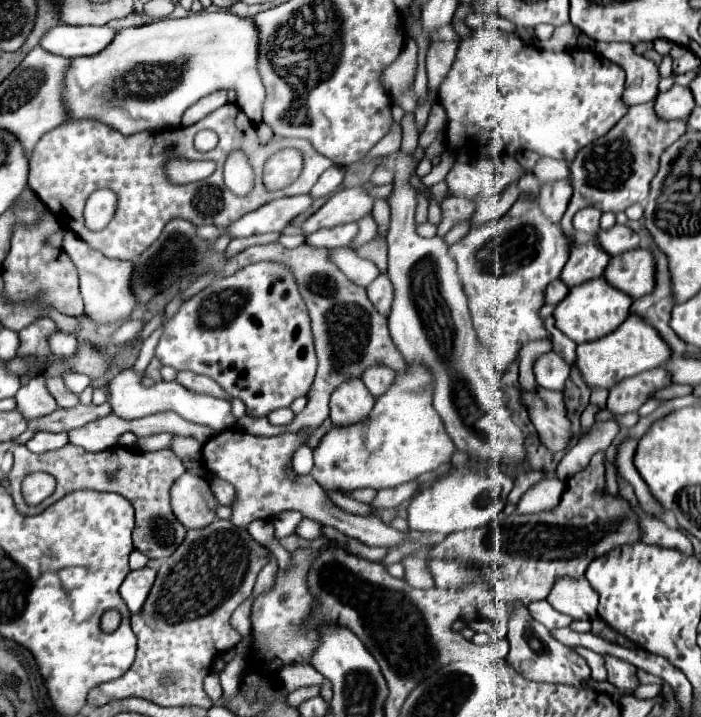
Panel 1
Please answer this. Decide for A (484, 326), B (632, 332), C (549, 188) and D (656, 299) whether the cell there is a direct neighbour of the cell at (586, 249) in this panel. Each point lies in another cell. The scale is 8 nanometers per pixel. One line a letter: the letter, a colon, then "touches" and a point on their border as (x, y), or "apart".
A: touches (566, 261)
B: apart
C: apart
D: apart

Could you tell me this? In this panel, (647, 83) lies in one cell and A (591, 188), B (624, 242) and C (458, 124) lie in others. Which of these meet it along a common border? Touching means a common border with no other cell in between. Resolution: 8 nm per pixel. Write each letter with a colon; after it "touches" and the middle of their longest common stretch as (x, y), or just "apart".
A: touches (642, 103)
B: apart
C: touches (622, 70)

